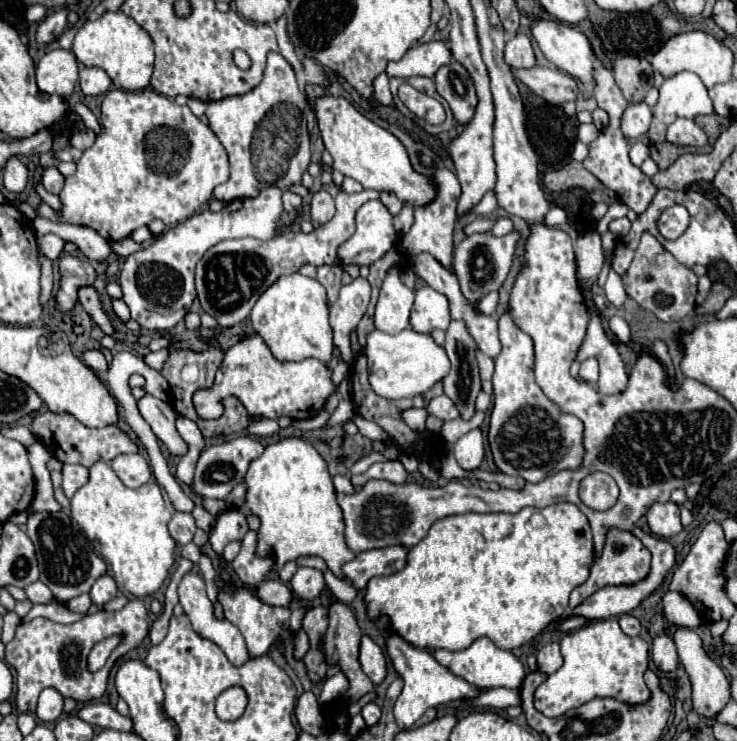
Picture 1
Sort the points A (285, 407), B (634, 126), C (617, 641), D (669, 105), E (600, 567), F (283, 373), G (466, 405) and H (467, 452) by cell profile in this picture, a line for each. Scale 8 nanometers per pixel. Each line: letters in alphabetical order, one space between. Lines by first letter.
A F
B
C
D
E
G
H

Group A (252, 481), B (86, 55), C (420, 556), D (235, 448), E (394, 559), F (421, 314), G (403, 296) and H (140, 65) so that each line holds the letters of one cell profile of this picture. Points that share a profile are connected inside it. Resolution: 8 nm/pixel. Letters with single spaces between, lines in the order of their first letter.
A
B H
C
D
E
F
G

